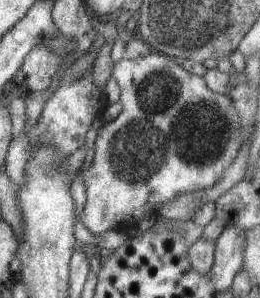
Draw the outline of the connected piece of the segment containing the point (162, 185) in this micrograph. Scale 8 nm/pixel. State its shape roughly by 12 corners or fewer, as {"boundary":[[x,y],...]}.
{"boundary":[[121,58],[80,173],[94,236],[212,185],[239,113],[175,58]]}

